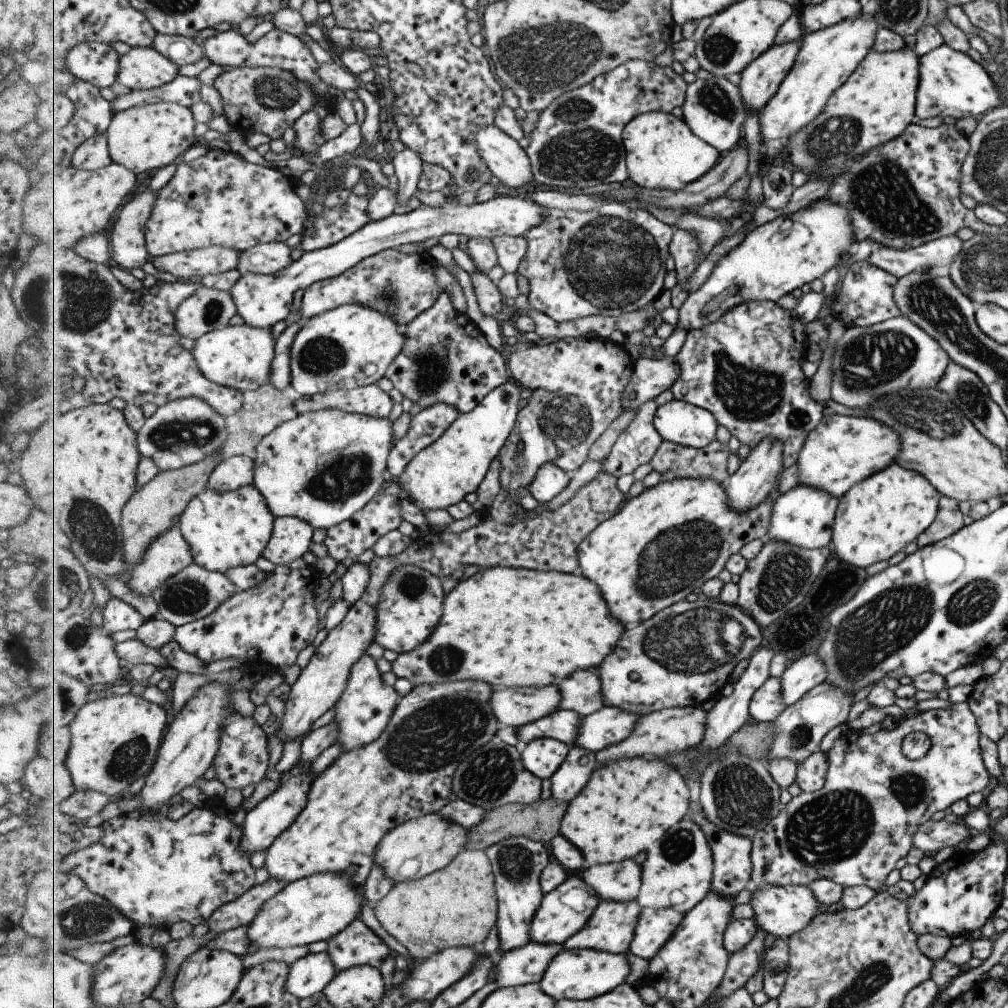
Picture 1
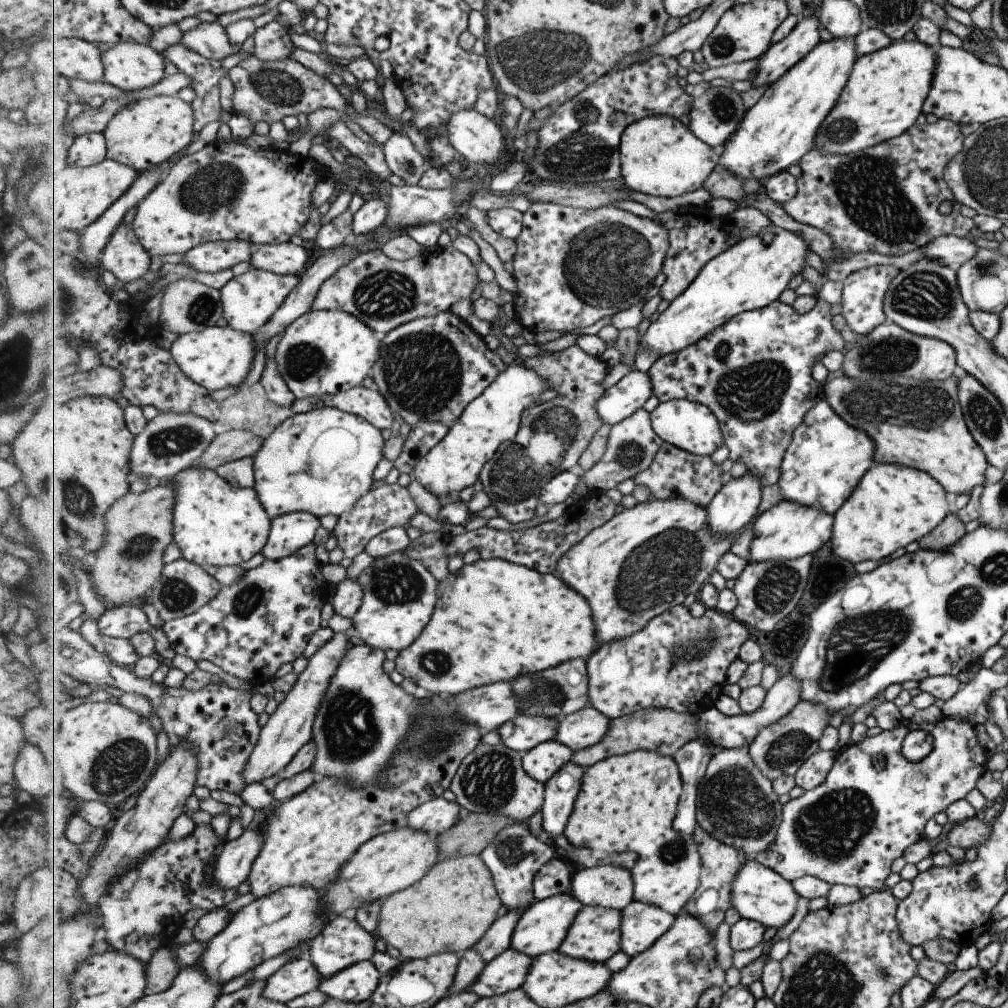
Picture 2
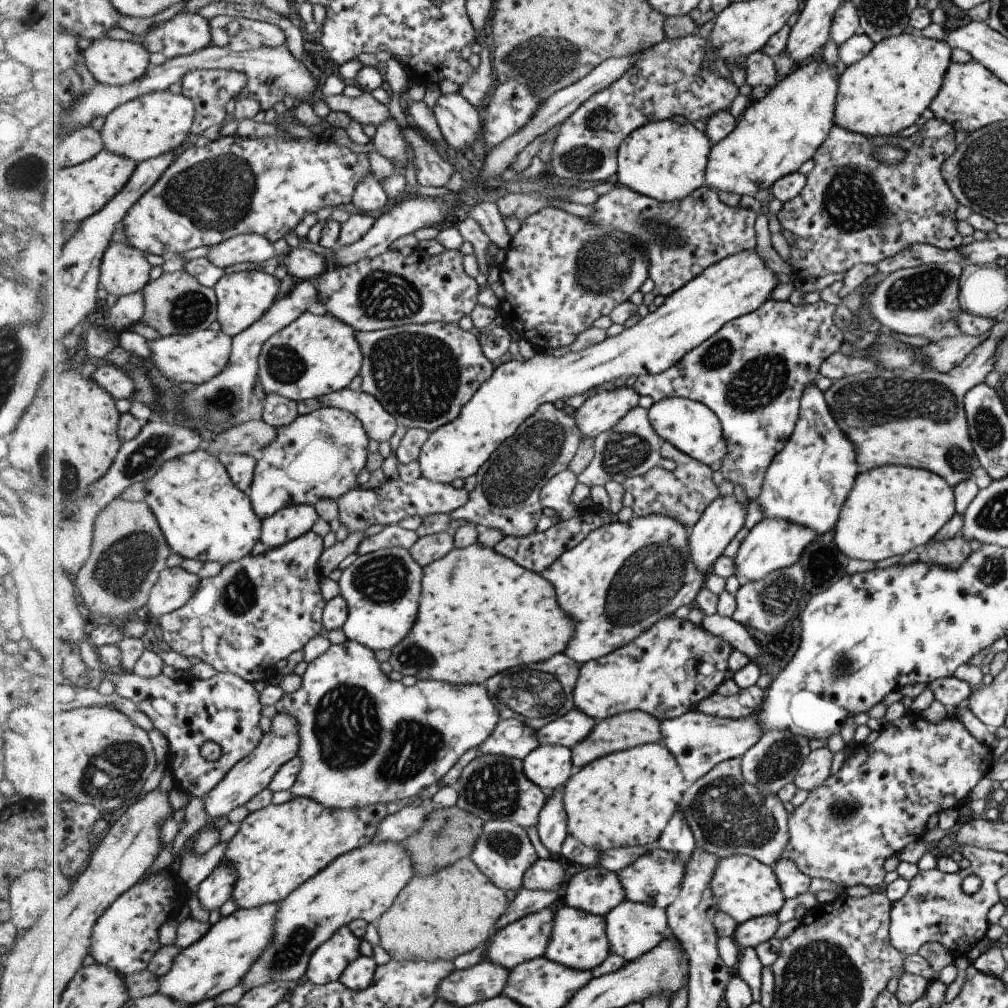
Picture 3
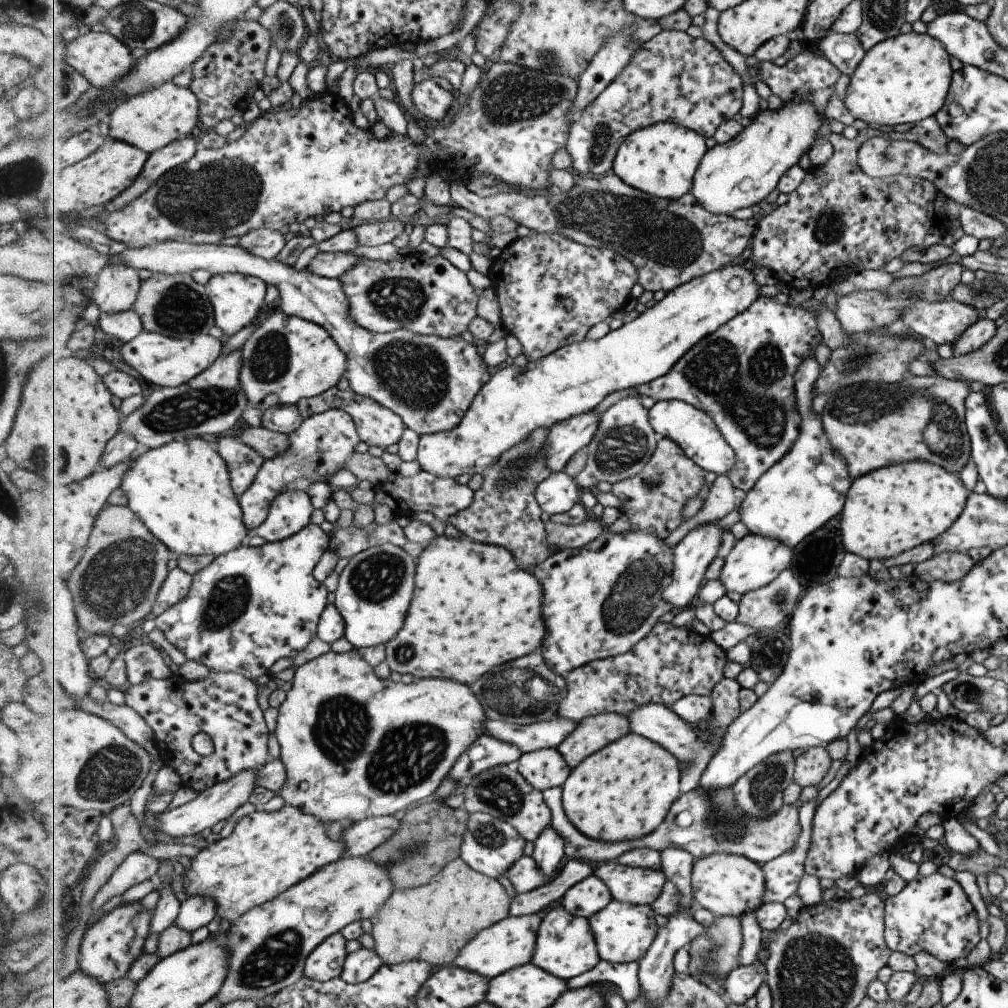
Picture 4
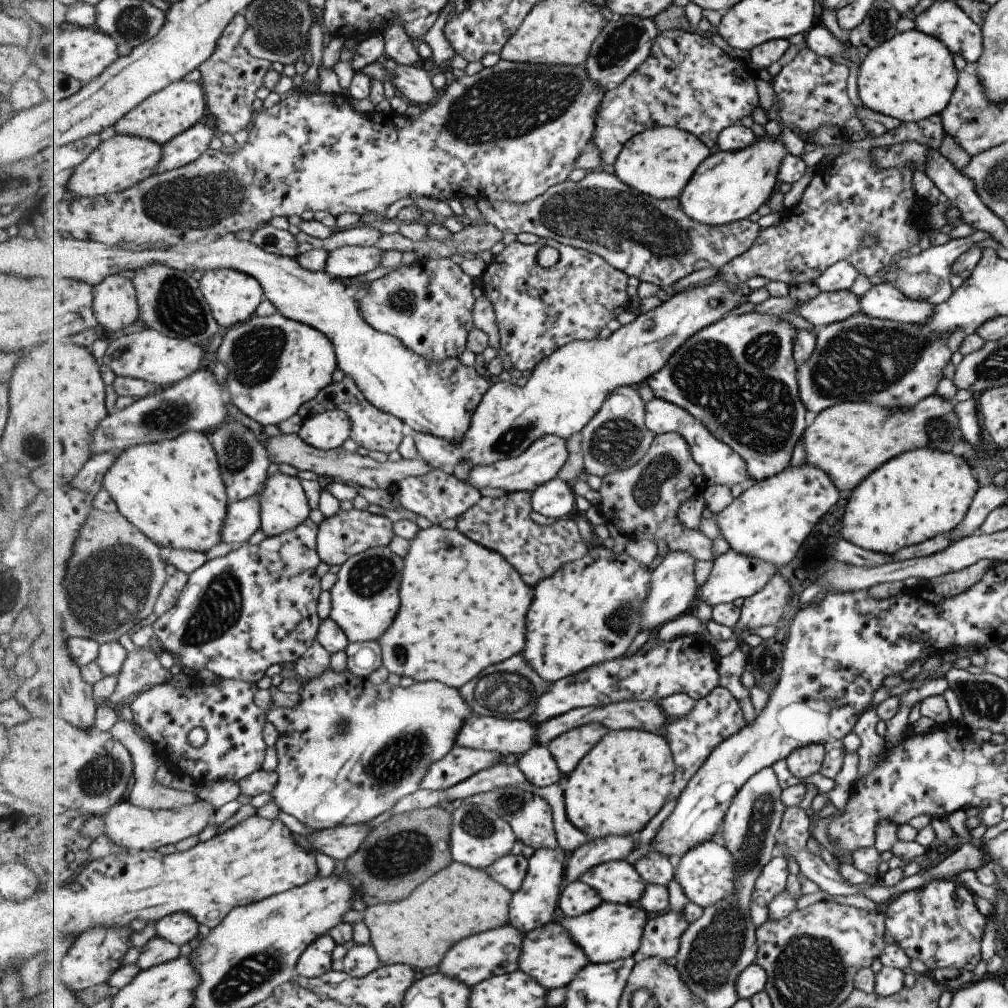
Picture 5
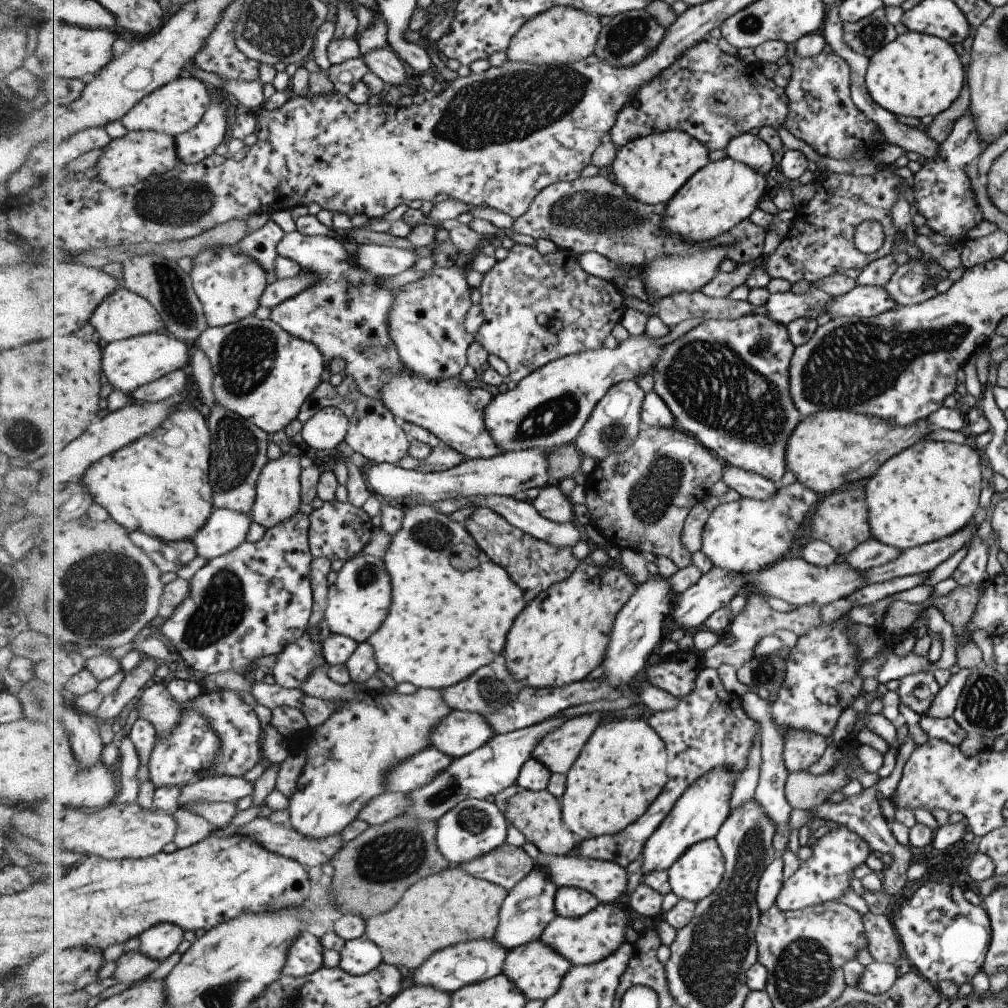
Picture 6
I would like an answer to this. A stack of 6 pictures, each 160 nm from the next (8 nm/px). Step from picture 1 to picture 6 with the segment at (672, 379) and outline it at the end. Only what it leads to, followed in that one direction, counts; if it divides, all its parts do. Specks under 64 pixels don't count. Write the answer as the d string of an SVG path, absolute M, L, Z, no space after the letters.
M539 447L520 451L505 451L488 459L467 459L449 470L434 473L422 473L415 469L403 469L393 463L378 463L375 466L371 466L371 468L364 468L364 474L373 493L390 496L391 498L402 498L404 501L407 497L423 497L431 502L459 497L473 498L473 496L478 495L507 495L511 497L513 494L517 494L517 492L527 492L529 488L542 489L553 483L549 474L550 452L551 450L549 449Z

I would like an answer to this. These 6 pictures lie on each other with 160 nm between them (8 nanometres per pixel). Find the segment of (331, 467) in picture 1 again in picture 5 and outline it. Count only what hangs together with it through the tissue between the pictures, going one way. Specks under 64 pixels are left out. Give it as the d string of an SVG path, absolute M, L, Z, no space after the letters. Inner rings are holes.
M333 409L308 418L298 433L307 444L328 451L341 448L352 438L352 430L350 415ZM262 492L245 500L230 503L226 525L222 530L224 542L239 542L243 545L261 528L261 495Z

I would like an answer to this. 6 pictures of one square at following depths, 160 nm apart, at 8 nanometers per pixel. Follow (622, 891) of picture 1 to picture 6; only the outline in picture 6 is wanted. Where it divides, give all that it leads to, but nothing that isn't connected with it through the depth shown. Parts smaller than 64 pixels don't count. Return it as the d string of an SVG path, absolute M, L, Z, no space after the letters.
M561 887L556 898L558 916L579 918L598 908L602 902L591 891L579 887Z

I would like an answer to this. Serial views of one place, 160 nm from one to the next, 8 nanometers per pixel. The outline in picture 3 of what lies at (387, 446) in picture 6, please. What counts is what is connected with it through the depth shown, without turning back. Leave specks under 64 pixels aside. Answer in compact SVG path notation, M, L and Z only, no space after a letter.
M346 388L325 397L298 402L298 411L301 415L325 407L339 407L352 412L366 427L370 438L379 443L391 440L393 434L398 431L398 420L395 415L392 415L378 398L363 390Z

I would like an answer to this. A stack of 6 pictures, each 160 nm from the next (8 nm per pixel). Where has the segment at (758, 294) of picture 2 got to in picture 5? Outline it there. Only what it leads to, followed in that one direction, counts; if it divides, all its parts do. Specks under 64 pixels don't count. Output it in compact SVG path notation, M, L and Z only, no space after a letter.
M716 276L695 286L689 286L676 294L671 295L657 308L636 316L632 323L619 327L606 339L597 338L590 341L573 341L562 346L537 365L528 373L529 380L523 386L515 385L513 380L499 381L485 393L474 414L469 432L463 440L451 442L441 437L427 433L413 432L413 438L420 456L429 463L433 469L456 466L461 463L476 466L489 466L505 459L516 459L521 456L534 442L547 435L556 434L564 439L571 438L573 434L582 432L591 419L602 409L603 403L615 389L623 387L636 387L646 383L655 373L658 373L671 360L671 357L690 340L694 334L706 329L713 323L719 322L723 316L729 315L737 306L748 303L751 288L746 283L729 284Z

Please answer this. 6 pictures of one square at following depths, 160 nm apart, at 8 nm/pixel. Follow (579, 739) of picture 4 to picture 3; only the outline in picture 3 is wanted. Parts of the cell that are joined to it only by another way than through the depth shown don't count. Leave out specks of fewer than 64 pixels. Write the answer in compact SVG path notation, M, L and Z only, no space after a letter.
M637 709L627 711L598 721L591 734L572 749L575 770L581 770L598 758L649 743L661 743L664 740L662 722L656 716Z

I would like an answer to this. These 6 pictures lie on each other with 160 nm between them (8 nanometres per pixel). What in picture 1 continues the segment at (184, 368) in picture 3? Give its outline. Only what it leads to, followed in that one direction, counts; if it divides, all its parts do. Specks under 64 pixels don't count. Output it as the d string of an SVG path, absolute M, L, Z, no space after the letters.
M229 325L217 329L195 341L191 352L199 368L216 383L242 392L254 391L270 382L272 366L276 357L276 342L273 330L265 327Z

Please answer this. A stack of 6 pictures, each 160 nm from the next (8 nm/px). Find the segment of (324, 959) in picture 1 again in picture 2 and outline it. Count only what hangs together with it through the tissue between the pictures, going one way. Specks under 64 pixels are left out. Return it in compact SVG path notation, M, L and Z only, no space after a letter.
M301 957L295 959L293 962L283 965L277 972L268 977L268 985L266 986L264 995L270 999L282 1003L288 1003L295 1000L297 997L306 995L313 992L315 989L319 989L319 985L327 978L316 969L315 964L310 958Z

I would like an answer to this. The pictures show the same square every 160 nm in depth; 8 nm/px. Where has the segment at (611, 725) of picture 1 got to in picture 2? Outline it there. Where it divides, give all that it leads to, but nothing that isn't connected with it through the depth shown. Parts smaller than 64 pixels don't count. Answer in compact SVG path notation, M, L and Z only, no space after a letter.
M591 705L558 719L560 725L556 740L570 746L575 753L600 743L612 723L612 719Z

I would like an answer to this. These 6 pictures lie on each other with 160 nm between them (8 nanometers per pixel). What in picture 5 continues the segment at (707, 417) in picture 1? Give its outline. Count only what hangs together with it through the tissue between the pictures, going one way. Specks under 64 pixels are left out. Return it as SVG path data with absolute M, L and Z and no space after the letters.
M657 397L646 403L646 409L646 425L654 432L655 436L665 433L679 433L683 435L683 438L687 439L695 462L702 466L710 484L729 486L739 484L745 489L750 489L757 482L750 477L747 463L743 460L743 457L736 453L726 442L723 442L722 439L717 438L702 420L695 418L695 415L691 414L687 409Z

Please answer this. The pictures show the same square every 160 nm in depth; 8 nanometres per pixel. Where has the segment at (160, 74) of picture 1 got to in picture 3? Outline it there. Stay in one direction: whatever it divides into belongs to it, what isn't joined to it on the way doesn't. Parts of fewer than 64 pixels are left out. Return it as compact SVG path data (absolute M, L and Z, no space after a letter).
M107 37L86 44L85 64L99 83L130 85L149 72L150 50L145 44Z

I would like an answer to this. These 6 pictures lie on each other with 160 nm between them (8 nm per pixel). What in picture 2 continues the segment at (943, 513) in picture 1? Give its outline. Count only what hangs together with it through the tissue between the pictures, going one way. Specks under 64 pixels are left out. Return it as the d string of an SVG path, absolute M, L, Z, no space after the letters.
M947 513L942 521L918 540L919 549L941 550L954 545L965 534L964 524L955 513Z

